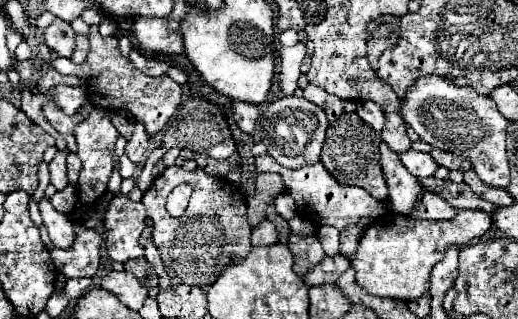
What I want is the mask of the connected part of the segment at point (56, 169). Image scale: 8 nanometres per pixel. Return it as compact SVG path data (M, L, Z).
M57 152L55 158L49 162L49 172L51 172L51 184L57 190L63 190L69 180L67 180L67 170L65 170L65 152Z

